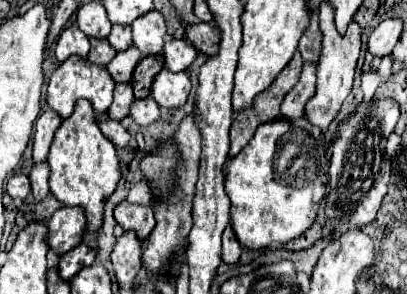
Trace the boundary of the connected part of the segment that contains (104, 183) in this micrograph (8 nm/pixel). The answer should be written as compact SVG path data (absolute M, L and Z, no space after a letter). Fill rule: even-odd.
M79 100L75 104L75 112L67 120L63 120L63 124L59 126L53 138L47 162L33 164L31 174L29 174L35 202L43 200L49 194L49 186L51 186L51 192L55 194L55 198L63 202L65 206L85 208L87 230L97 230L103 218L103 204L113 194L121 178L121 170L119 170L117 150L113 142L107 140L103 132L99 130L97 116L89 100ZM47 162L51 166L51 176L49 176Z

